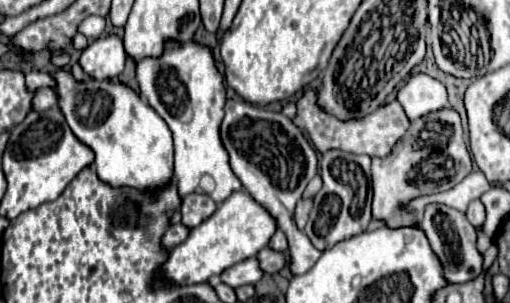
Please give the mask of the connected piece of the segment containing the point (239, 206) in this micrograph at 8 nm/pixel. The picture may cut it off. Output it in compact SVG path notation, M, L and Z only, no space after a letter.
M238 189L222 205L218 205L212 217L194 227L182 245L170 251L170 259L164 265L164 277L178 285L210 281L212 275L220 275L224 269L254 257L268 245L276 229L278 225L274 225L274 217L266 213L266 207L258 205L258 201L254 201L246 189Z

